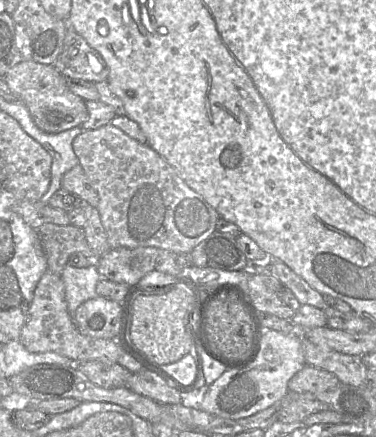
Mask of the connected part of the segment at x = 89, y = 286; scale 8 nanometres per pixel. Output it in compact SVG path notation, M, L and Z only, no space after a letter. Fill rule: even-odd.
M97 260L85 268L76 268L67 263L61 277L65 285L68 312L73 318L79 305L97 296L96 285L100 279Z

